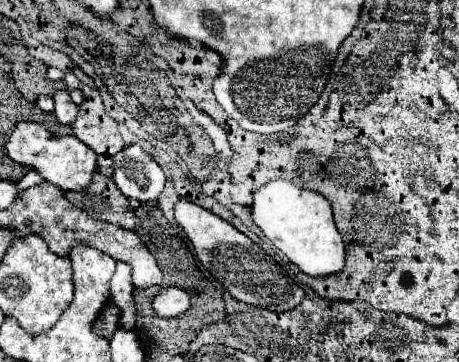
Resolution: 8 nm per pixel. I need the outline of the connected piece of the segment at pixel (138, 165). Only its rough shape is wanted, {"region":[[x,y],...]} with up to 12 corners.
{"region":[[139,145],[115,155],[113,181],[125,197],[153,203],[163,169]]}

